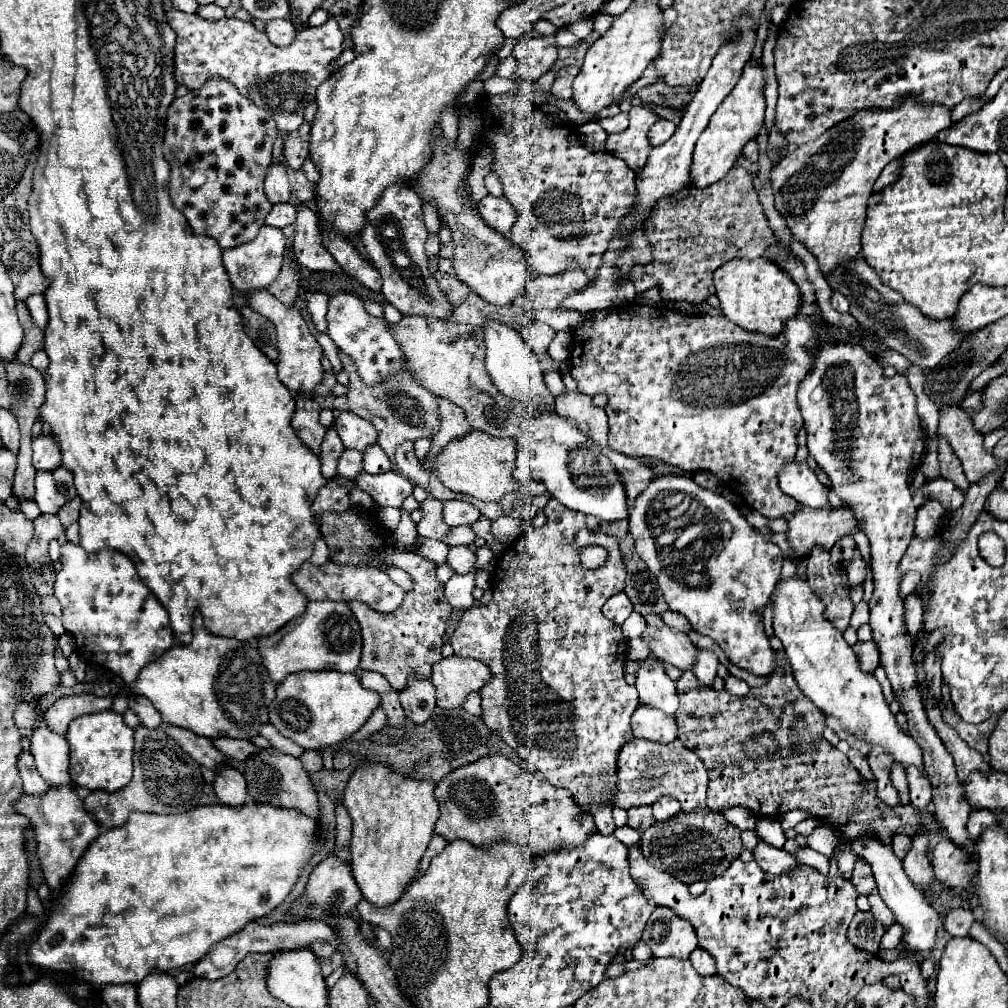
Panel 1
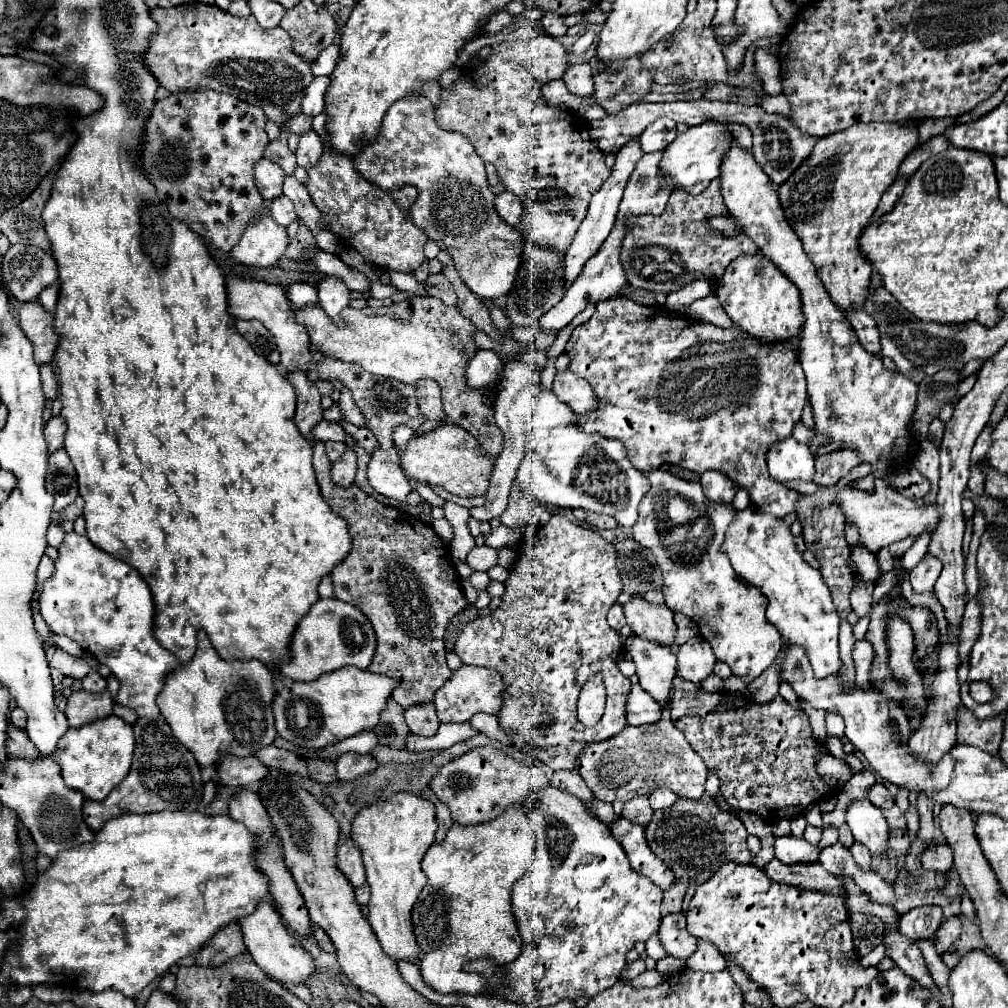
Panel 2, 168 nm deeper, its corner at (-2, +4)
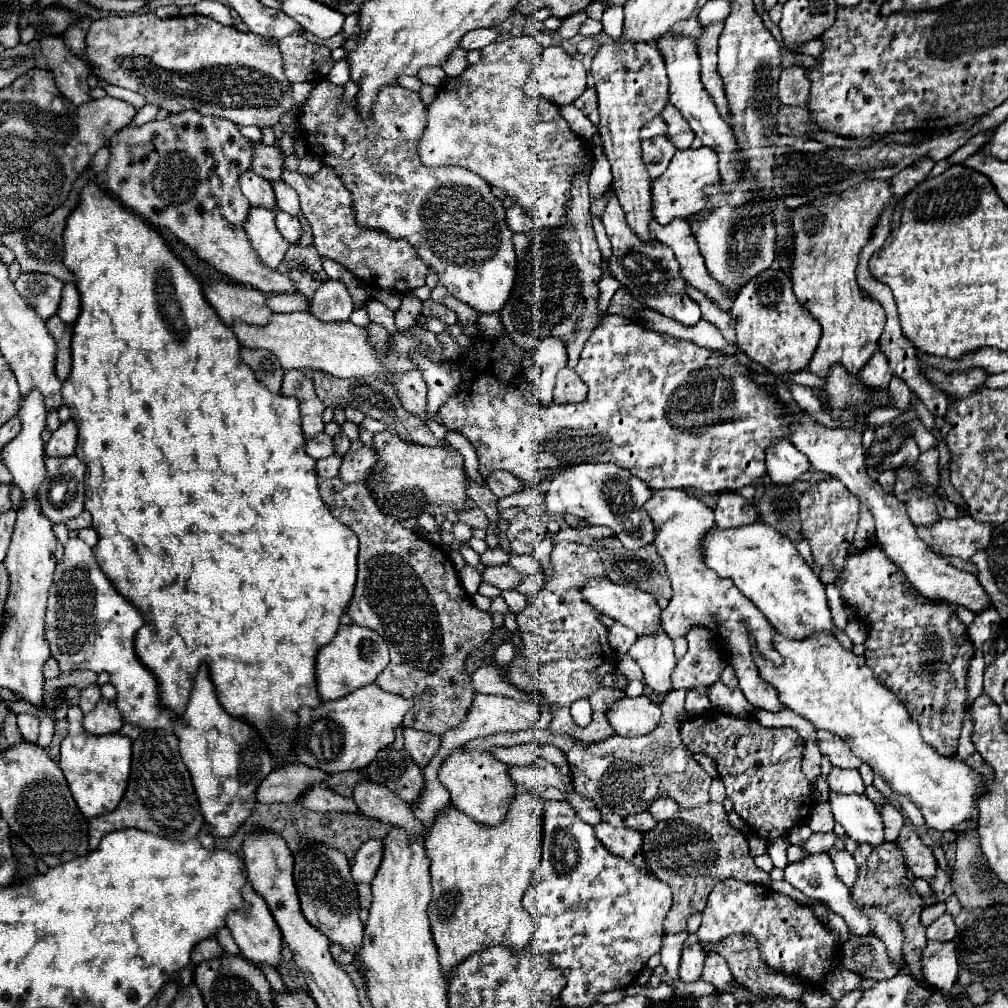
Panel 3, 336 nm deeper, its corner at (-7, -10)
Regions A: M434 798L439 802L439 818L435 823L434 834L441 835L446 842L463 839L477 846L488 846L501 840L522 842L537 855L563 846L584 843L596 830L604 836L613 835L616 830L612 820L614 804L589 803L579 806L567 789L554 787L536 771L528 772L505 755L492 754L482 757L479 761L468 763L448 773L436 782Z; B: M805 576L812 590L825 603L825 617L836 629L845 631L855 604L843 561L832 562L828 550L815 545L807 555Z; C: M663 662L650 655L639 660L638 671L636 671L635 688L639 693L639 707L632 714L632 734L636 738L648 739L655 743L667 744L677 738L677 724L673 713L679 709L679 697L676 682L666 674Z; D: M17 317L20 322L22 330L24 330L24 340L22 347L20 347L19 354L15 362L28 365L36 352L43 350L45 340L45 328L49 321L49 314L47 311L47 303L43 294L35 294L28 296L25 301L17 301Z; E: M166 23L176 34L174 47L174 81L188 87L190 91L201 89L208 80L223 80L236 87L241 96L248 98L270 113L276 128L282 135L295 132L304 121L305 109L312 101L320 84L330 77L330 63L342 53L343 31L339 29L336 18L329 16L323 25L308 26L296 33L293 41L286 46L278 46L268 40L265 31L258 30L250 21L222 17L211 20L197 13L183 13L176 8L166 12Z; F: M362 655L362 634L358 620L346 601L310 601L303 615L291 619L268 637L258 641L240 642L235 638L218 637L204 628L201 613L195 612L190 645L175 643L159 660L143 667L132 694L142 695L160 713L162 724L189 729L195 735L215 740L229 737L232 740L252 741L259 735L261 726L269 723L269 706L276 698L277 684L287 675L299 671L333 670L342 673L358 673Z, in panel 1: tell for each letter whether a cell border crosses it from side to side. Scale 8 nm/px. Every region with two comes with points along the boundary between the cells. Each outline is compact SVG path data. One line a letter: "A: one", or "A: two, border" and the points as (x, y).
A: two, border (578, 808), (592, 818), (596, 829)
B: one
C: two, border (640, 704), (651, 705), (660, 711), (672, 715)
D: two, border (22, 302), (26, 305), (33, 322), (44, 330)
E: one
F: two, border (256, 641), (256, 648), (261, 658), (262, 666), (269, 678), (277, 683)

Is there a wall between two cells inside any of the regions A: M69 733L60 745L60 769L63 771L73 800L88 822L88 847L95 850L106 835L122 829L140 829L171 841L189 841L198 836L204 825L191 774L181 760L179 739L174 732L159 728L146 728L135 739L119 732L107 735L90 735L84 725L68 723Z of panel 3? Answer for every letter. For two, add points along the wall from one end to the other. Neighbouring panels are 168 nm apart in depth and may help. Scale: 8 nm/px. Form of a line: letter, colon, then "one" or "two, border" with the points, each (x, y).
A: two, border (132, 740), (129, 776), (120, 801), (113, 810), (88, 819)

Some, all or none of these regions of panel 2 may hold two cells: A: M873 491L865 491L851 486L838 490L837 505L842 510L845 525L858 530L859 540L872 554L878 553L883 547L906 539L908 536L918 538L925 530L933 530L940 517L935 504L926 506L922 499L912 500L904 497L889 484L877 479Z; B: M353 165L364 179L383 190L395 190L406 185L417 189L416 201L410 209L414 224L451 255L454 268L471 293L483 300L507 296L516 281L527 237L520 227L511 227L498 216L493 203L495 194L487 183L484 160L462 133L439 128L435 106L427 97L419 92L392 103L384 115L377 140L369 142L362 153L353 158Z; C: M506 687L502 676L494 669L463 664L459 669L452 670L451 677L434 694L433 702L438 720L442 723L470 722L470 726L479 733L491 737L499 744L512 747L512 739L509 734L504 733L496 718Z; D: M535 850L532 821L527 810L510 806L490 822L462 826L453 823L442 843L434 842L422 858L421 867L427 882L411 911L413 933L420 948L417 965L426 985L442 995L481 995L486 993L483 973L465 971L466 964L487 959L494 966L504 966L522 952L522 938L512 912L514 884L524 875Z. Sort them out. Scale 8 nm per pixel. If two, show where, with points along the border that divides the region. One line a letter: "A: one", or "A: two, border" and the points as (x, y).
A: one
B: one
C: two, border (495, 716), (488, 712), (477, 712), (469, 721)
D: one

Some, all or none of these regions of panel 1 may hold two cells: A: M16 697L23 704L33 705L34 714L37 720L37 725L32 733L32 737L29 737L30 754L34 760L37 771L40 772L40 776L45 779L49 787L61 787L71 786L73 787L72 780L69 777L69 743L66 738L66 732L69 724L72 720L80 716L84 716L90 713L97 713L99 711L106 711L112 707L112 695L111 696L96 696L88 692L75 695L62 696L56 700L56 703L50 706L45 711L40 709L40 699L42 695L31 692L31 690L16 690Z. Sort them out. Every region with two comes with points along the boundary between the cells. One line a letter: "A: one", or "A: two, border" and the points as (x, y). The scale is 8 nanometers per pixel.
A: two, border (45, 711), (44, 717), (47, 725), (55, 732), (65, 734)

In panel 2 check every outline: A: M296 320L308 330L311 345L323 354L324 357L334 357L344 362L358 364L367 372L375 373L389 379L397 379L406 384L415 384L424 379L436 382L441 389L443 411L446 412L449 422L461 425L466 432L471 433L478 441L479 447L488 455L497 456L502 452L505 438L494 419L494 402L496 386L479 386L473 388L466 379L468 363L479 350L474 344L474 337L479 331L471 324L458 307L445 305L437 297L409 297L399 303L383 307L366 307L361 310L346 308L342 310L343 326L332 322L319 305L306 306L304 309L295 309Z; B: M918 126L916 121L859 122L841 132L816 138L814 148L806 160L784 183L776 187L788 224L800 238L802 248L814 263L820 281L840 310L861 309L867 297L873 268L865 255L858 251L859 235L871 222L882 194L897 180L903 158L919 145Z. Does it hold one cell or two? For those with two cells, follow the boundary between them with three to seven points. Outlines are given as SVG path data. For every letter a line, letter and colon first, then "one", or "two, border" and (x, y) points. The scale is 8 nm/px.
A: one
B: one

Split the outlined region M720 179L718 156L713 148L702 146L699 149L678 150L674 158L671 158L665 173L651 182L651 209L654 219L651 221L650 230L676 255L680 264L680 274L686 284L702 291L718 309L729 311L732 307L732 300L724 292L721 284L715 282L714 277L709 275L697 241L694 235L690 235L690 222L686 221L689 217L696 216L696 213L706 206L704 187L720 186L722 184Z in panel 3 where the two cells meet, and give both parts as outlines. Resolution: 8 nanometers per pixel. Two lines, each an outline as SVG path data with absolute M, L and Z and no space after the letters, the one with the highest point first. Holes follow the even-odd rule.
M702 146L699 149L678 150L665 173L651 182L652 217L659 225L665 226L673 220L686 220L696 216L707 203L704 187L720 186L720 179L718 156L713 148Z
M654 218L650 224L650 230L676 255L680 264L680 274L686 284L702 291L718 309L729 311L732 307L732 300L724 292L721 284L715 282L714 277L709 275L697 241L694 235L690 235L690 222L673 220L668 225L661 226Z

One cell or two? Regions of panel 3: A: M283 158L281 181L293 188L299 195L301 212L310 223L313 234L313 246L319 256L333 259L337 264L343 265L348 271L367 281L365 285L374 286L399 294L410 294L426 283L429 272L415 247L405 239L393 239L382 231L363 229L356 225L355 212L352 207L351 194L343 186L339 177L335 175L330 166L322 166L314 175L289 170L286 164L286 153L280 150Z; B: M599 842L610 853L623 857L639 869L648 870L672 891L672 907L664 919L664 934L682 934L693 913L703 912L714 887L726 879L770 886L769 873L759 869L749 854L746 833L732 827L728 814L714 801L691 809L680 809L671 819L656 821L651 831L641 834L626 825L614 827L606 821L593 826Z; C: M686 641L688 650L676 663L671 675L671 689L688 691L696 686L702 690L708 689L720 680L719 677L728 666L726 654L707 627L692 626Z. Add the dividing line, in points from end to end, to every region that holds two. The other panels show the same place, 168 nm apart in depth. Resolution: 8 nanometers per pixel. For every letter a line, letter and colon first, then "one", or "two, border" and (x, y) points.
A: one
B: two, border (643, 834), (640, 848), (643, 861), (648, 869)
C: one

